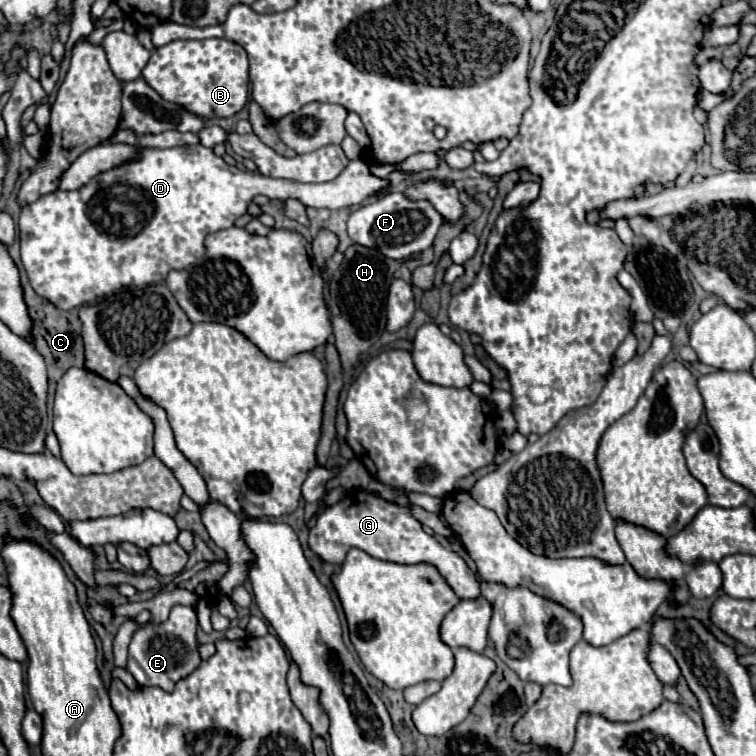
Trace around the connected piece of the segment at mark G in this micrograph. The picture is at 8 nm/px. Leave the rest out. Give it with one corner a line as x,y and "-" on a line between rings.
364,490
348,492
338,504
326,508
324,514
318,516
316,526
310,528
308,546
322,560
332,564
342,564
346,558
346,552
354,546
362,548
374,558
390,560
398,564
428,562
440,570
440,574
446,578
446,582
450,584
450,588
456,592
460,600
474,600
480,596
480,582
474,570
470,570
470,566
458,554
440,546
434,536
426,534
422,530
422,524
414,520
406,508
400,508
398,504
388,502

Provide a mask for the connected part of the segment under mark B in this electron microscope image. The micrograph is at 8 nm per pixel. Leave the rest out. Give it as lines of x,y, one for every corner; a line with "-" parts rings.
224,38
176,40
152,52
142,78
164,100
204,116
204,120
230,118
248,102
248,58
246,50

